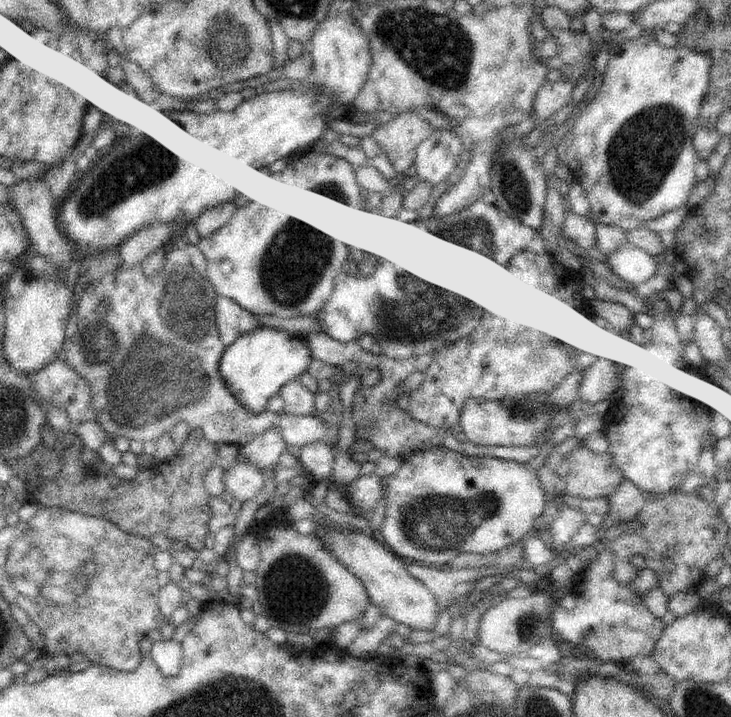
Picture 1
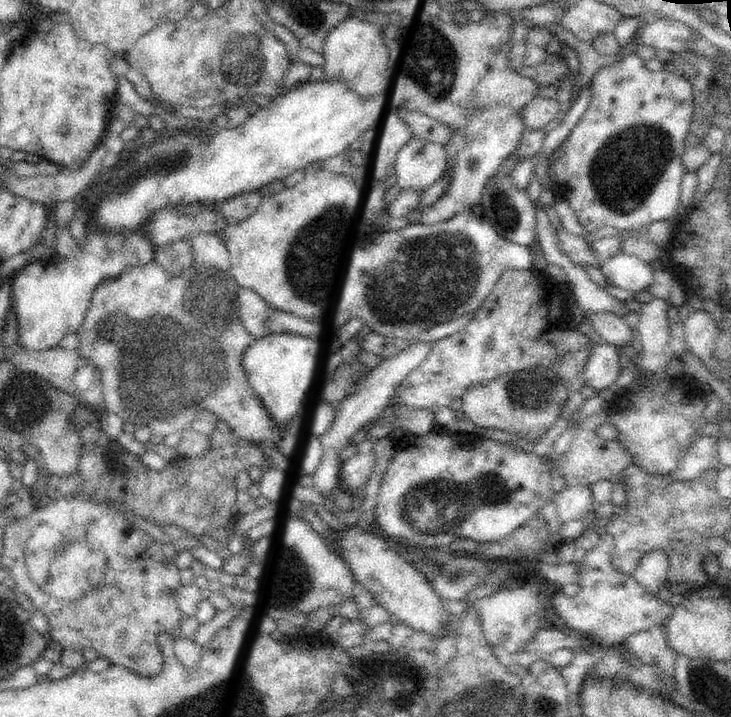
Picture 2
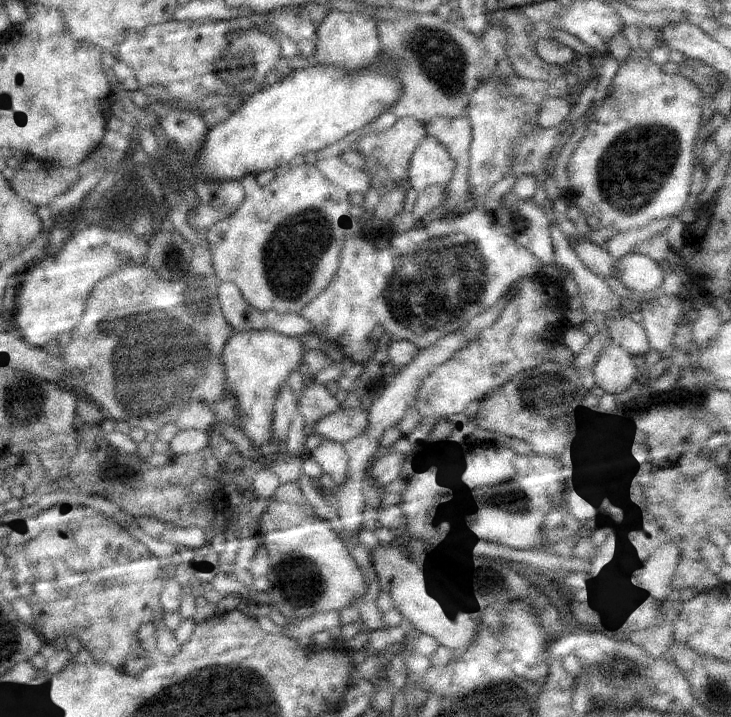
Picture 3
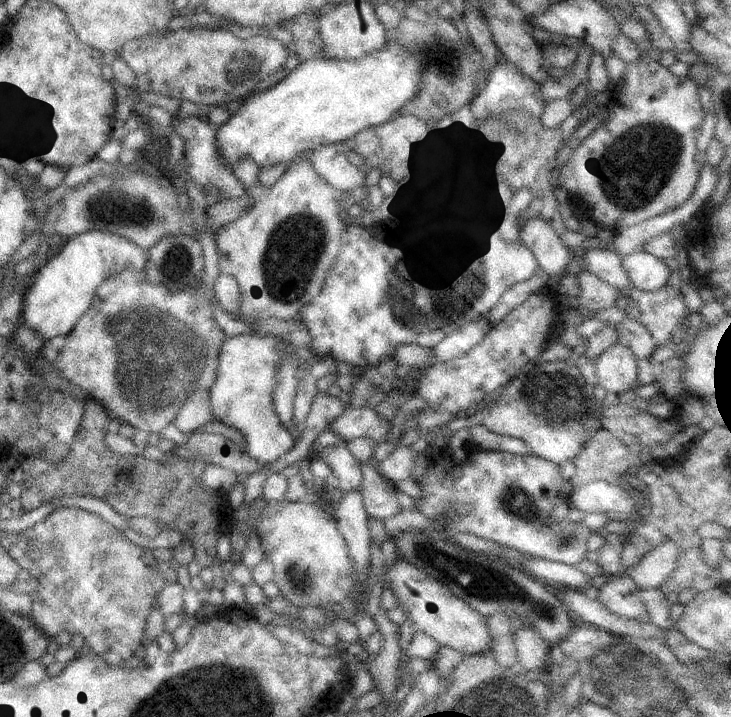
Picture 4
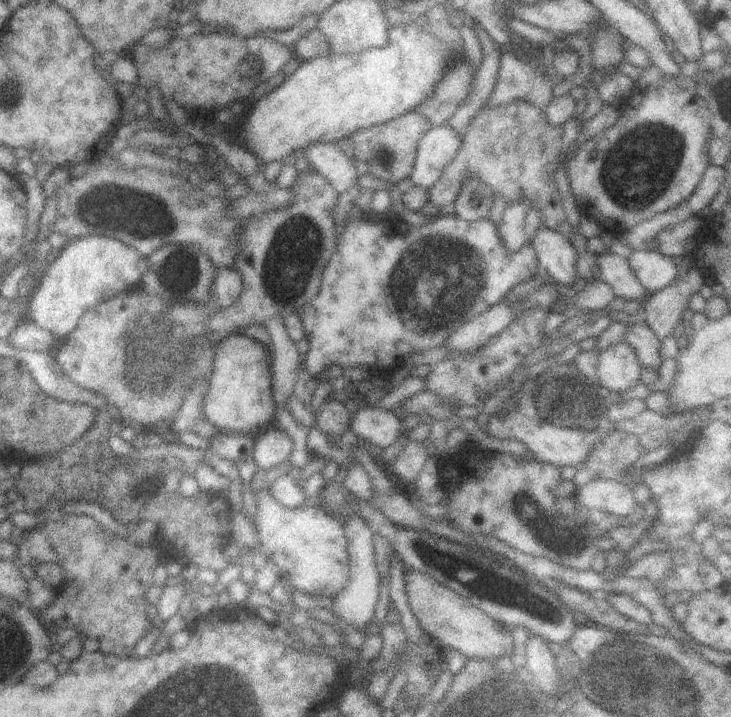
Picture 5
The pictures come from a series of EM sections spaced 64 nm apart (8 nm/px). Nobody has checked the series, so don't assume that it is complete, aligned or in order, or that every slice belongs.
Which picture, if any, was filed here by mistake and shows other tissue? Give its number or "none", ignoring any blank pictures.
none

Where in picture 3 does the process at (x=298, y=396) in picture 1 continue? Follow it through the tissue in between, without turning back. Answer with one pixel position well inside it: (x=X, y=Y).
(x=317, y=401)

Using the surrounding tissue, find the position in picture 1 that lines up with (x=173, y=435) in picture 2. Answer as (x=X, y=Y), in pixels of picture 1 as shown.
(x=155, y=444)

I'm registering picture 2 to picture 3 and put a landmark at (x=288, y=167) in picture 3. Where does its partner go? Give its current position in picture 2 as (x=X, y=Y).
(x=305, y=172)

